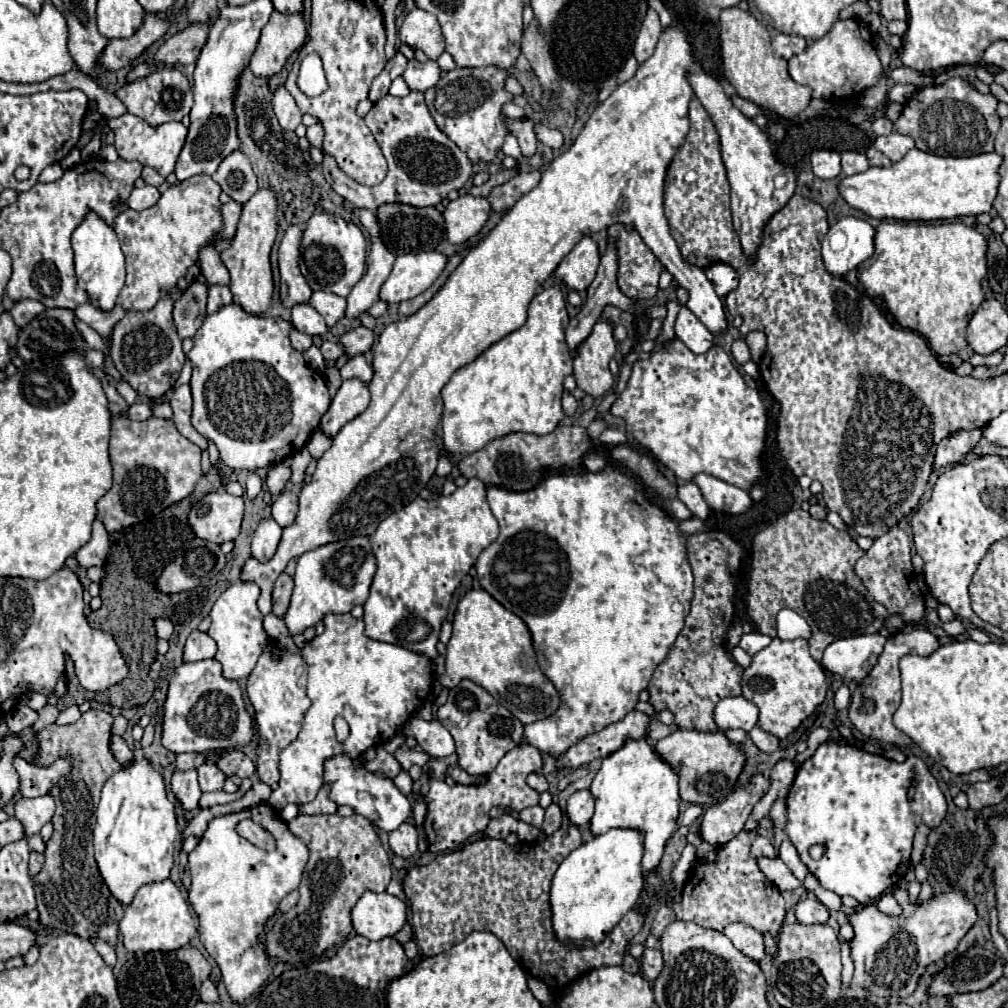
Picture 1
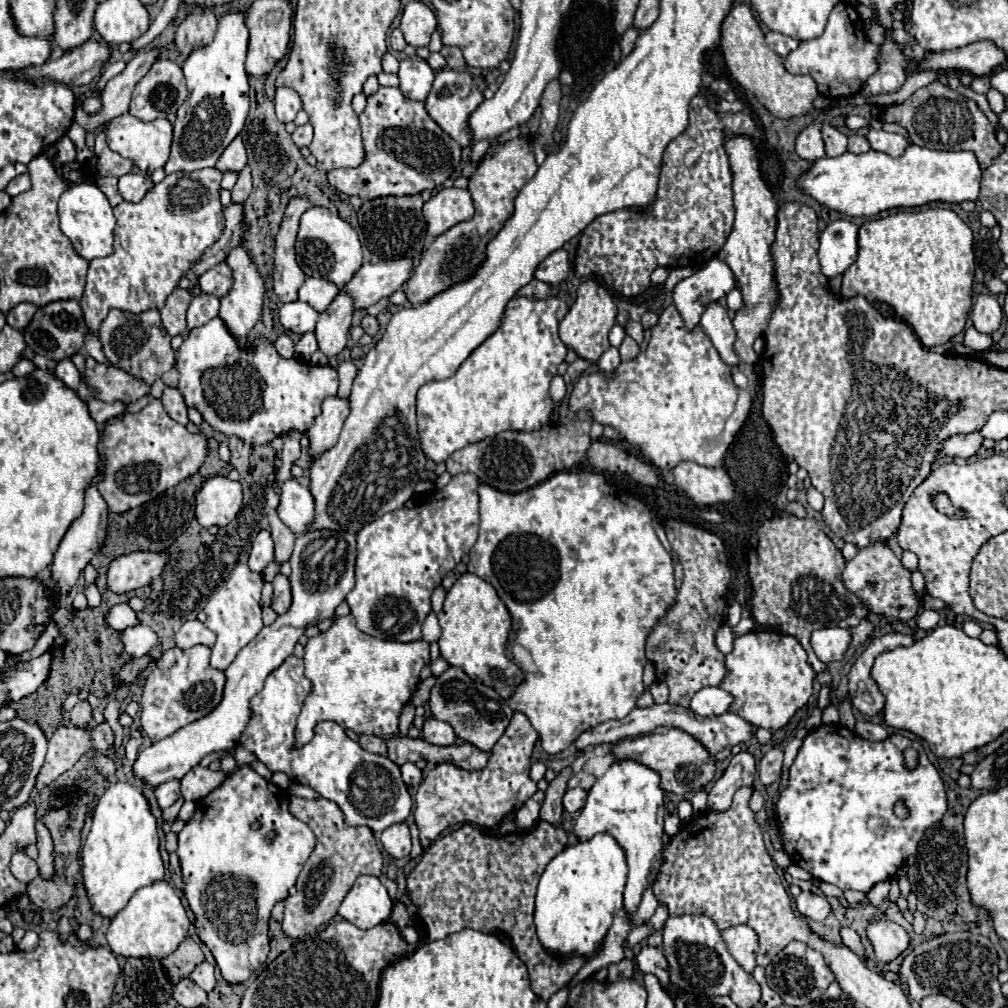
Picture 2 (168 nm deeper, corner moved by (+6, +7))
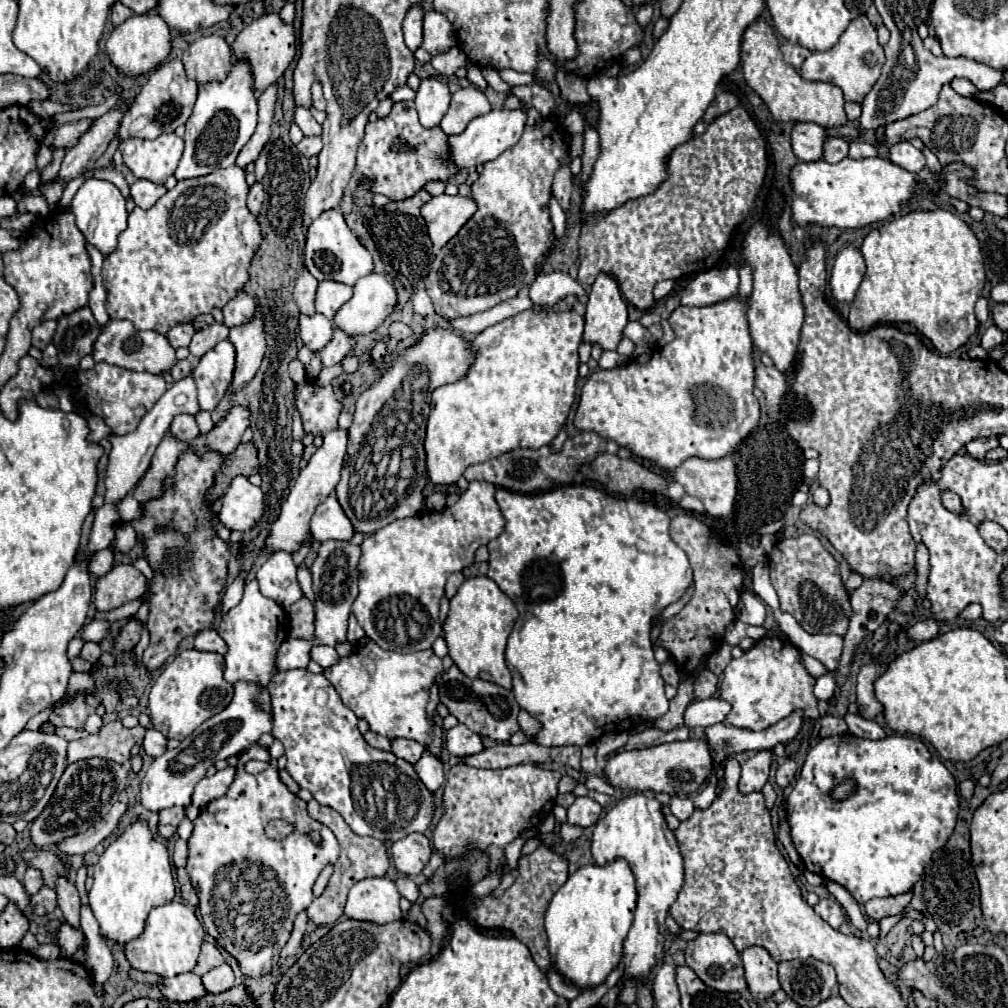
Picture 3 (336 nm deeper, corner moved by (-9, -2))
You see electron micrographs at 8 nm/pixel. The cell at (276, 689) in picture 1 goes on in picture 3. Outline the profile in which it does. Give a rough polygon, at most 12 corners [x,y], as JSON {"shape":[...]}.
{"shape":[[324,674],[268,690],[286,770],[358,836],[426,832],[434,794]]}

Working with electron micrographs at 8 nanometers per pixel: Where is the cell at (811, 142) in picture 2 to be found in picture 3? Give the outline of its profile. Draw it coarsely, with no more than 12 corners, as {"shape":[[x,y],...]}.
{"shape":[[796,122],[792,150],[802,162],[822,158],[824,128]]}

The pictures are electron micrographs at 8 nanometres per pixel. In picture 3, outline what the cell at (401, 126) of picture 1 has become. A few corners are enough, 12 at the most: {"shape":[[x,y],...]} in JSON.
{"shape":[[414,102],[368,122],[356,174],[410,198],[458,170]]}

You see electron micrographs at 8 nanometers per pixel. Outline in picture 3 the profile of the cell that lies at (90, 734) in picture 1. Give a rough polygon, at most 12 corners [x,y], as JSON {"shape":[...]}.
{"shape":[[42,886],[30,896],[34,916],[52,914],[56,892]]}

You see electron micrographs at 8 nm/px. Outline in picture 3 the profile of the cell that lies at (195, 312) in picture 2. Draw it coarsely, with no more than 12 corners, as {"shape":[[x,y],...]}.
{"shape":[[214,322],[194,334],[188,350],[202,358],[228,338],[228,328]]}

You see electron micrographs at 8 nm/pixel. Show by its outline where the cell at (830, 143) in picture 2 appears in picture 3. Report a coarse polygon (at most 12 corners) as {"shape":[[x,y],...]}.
{"shape":[[844,138],[824,140],[824,160],[840,162],[848,156]]}

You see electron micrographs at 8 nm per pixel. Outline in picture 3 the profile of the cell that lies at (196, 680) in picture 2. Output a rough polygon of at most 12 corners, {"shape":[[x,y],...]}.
{"shape":[[178,652],[156,678],[152,726],[184,740],[234,694],[224,656]]}

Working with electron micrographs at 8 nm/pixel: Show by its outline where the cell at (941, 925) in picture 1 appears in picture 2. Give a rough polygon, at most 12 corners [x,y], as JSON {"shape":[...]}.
{"shape":[[873,919],[867,939],[877,965],[909,947],[909,933],[895,921]]}

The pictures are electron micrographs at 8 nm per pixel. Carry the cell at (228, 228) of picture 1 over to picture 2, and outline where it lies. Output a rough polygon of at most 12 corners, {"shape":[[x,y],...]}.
{"shape":[[245,167],[231,191],[233,203],[251,193],[251,173]]}

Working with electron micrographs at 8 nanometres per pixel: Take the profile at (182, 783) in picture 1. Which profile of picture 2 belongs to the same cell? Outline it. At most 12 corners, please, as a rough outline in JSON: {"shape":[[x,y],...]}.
{"shape":[[177,779],[161,783],[155,797],[161,809],[181,797]]}

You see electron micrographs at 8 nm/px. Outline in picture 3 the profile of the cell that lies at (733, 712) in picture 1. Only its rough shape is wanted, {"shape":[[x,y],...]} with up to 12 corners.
{"shape":[[722,698],[692,700],[684,710],[684,726],[720,724],[730,706]]}

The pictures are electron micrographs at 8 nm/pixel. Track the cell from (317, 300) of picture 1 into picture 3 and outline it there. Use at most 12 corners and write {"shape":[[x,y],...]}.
{"shape":[[322,280],[316,292],[316,310],[332,314],[352,298],[350,286]]}

